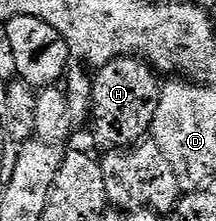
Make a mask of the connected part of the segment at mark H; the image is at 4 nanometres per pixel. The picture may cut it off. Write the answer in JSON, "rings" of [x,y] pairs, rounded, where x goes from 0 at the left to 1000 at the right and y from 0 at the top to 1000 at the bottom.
{"rings":[[[569,262],[523,271],[514,290],[491,290],[431,335],[435,403],[407,416],[407,448],[426,475],[426,543],[435,525],[435,615],[477,652],[477,674],[583,679],[671,638],[713,575],[722,480],[750,439],[750,380],[713,312],[630,262]]]}

